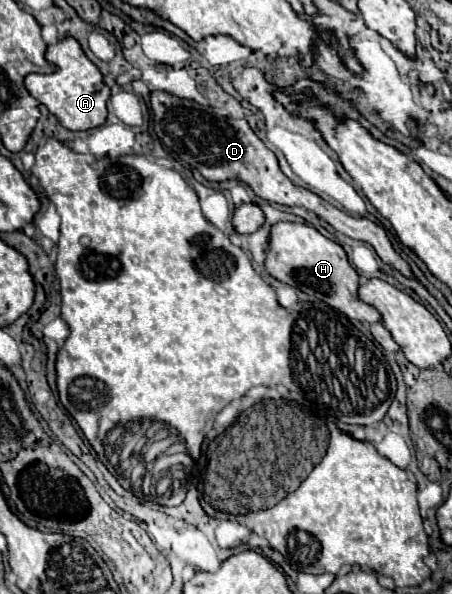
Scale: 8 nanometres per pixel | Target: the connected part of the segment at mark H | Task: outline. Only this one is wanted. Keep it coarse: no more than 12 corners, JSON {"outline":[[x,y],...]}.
{"outline":[[272,225],[264,267],[350,319],[358,299],[346,251],[312,225]]}

